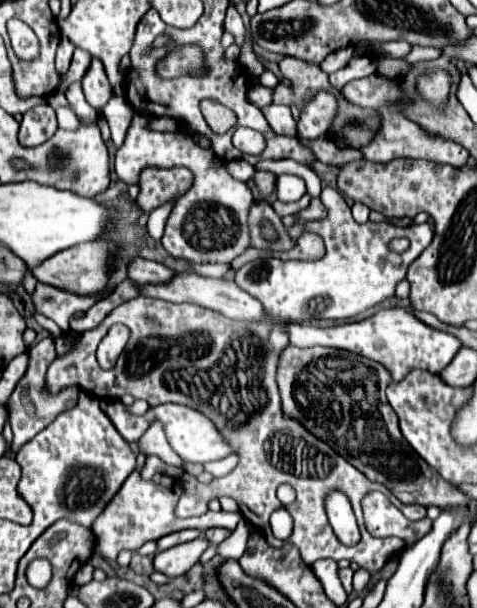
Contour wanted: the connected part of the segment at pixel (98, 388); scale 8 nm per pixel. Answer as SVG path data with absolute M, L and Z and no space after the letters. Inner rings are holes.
M139 296L135 300L129 300L121 306L117 306L97 328L89 330L89 332L83 332L79 336L79 340L71 346L71 350L63 356L57 356L49 370L47 370L47 376L45 376L45 386L51 394L59 394L61 390L69 388L69 386L79 386L83 388L85 392L97 396L97 398L121 398L125 394L131 394L135 398L143 398L147 400L151 406L157 406L157 404L165 404L165 402L177 402L177 404L187 404L191 408L197 408L199 412L205 412L211 420L215 420L215 424L219 424L217 428L221 430L221 434L233 444L235 452L239 454L239 464L235 466L233 472L229 472L227 476L223 478L215 478L211 484L201 484L197 478L189 476L189 474L183 474L181 480L185 484L185 496L179 498L177 502L177 508L175 512L179 514L179 518L191 518L191 516L199 516L199 514L205 514L207 512L207 502L213 500L213 498L219 498L219 496L231 496L239 508L243 510L243 514L253 514L255 518L259 518L261 522L253 522L251 524L265 536L267 544L269 546L275 546L275 548L281 548L283 544L293 544L299 548L301 552L301 558L305 564L313 564L321 558L333 558L333 560L343 560L347 558L349 562L355 562L359 564L361 568L365 568L369 574L377 574L385 562L393 556L393 554L399 554L403 548L405 548L405 542L398 537L388 538L373 538L365 524L363 524L363 510L361 510L361 500L365 498L365 492L371 492L371 490L379 490L383 492L387 498L391 498L391 502L403 512L403 516L407 520L421 520L425 518L425 508L423 506L407 506L403 502L399 502L383 484L377 484L377 482L371 482L367 480L355 466L351 466L345 458L341 458L335 450L331 450L327 444L323 444L321 440L317 440L315 436L311 436L309 432L305 432L305 428L295 422L295 420L289 420L289 418L283 418L283 412L281 412L281 400L279 400L279 392L277 392L277 384L275 384L275 370L277 370L277 360L279 360L279 352L287 346L287 336L285 332L277 330L277 326L273 328L271 322L233 322L217 312L211 312L207 308L201 308L201 306L195 306L195 304L171 304L171 302L165 302L165 300L157 300L157 298L147 298L147 296ZM147 316L153 316L157 318L157 322L161 324L153 324L147 320ZM115 322L123 322L129 330L131 330L131 340L135 338L135 352L123 352L121 356L121 366L113 368L113 370L101 370L101 366L97 364L97 358L95 358L95 350L101 342L101 338L107 334L107 330L115 324ZM245 346L245 352L247 352L247 364L245 364L245 372L249 372L249 364L253 368L255 374L259 374L259 386L231 386L233 380L227 378L227 368L225 368L225 362L227 362L227 354L229 350L233 350L237 354L237 348ZM281 484L291 484L297 492L297 500L287 506L289 514L293 516L293 534L283 542L283 540L277 540L273 534L271 534L271 528L269 528L269 516L273 510L281 508L281 502L277 500L275 492ZM333 490L339 490L343 492L351 506L353 506L353 512L357 516L357 522L359 522L359 528L361 528L361 540L357 546L343 546L335 532L331 530L331 524L327 520L327 514L325 514L325 498L333 492Z

